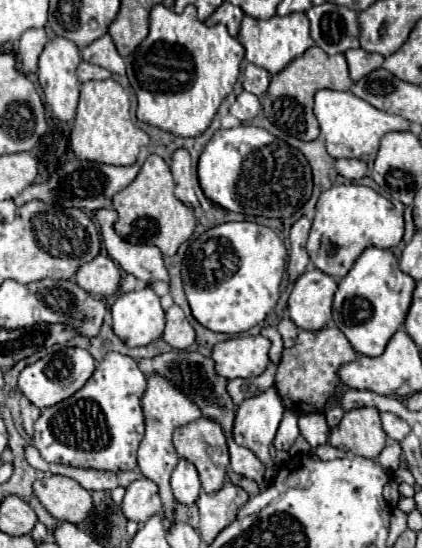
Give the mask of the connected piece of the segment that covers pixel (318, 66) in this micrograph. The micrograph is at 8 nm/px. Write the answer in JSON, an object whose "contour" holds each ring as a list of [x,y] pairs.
{"contour":[[[321,47],[307,49],[301,57],[291,61],[281,73],[277,73],[267,89],[265,95],[265,117],[285,131],[291,137],[303,139],[303,141],[315,141],[319,137],[319,123],[313,115],[313,95],[319,89],[339,89],[349,91],[351,77],[347,71],[345,55],[327,55]]]}

